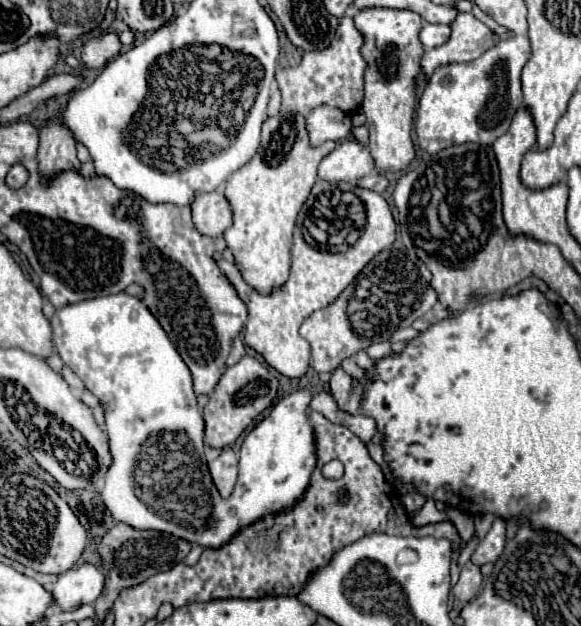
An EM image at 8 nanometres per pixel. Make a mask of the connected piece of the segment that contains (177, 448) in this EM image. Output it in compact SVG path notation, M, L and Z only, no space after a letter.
M118 292L62 306L54 312L50 322L54 328L54 346L62 362L80 376L94 396L98 396L106 414L106 432L114 462L106 474L102 498L114 520L138 530L168 532L188 540L190 544L208 548L222 546L232 538L232 534L236 534L236 530L252 524L256 518L264 518L264 514L274 514L276 510L288 510L288 506L294 506L300 500L300 494L304 494L304 486L308 486L308 478L316 466L312 422L306 414L312 398L310 392L298 390L278 400L266 418L250 430L244 438L234 494L224 500L220 498L206 466L202 448L204 420L192 390L190 370L146 304L136 296Z

